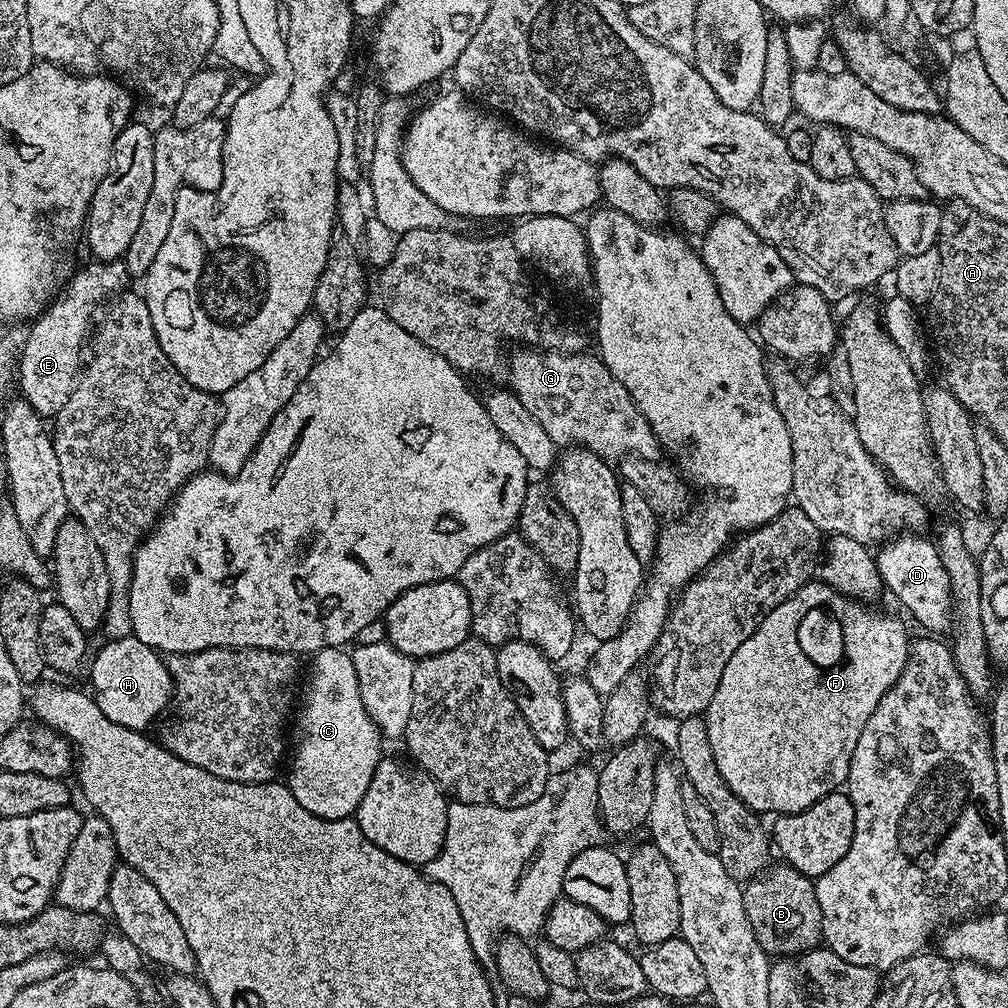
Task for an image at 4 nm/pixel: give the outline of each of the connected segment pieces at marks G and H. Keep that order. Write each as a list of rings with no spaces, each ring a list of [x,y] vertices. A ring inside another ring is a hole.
[[[520,346],[515,350],[508,364],[512,375],[510,391],[534,414],[538,426],[542,426],[558,446],[588,448],[609,462],[630,455],[661,459],[662,445],[650,422],[646,422],[630,394],[626,394],[626,386],[610,374],[599,355],[592,353],[591,356],[583,350],[541,350],[536,346]]]
[[[136,636],[108,640],[94,658],[90,670],[92,699],[110,718],[112,724],[126,727],[129,731],[145,731],[171,703],[174,696],[172,675],[163,657],[152,647],[146,646]]]

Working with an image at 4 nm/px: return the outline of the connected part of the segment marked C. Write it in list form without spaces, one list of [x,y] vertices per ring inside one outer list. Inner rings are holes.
[[[343,647],[339,648],[323,648],[320,652],[315,653],[311,657],[312,669],[308,672],[308,689],[304,692],[304,709],[299,712],[294,720],[294,728],[296,724],[296,749],[291,749],[290,760],[292,756],[292,769],[288,772],[288,781],[286,787],[294,799],[296,804],[302,806],[305,812],[314,814],[320,820],[347,820],[355,817],[359,804],[362,798],[366,795],[366,790],[370,787],[371,778],[374,776],[374,770],[377,769],[382,757],[382,750],[380,750],[380,740],[382,741],[382,733],[376,724],[370,718],[370,714],[366,714],[366,710],[362,706],[362,694],[358,690],[358,674],[354,674],[354,662],[351,655],[345,651]]]

